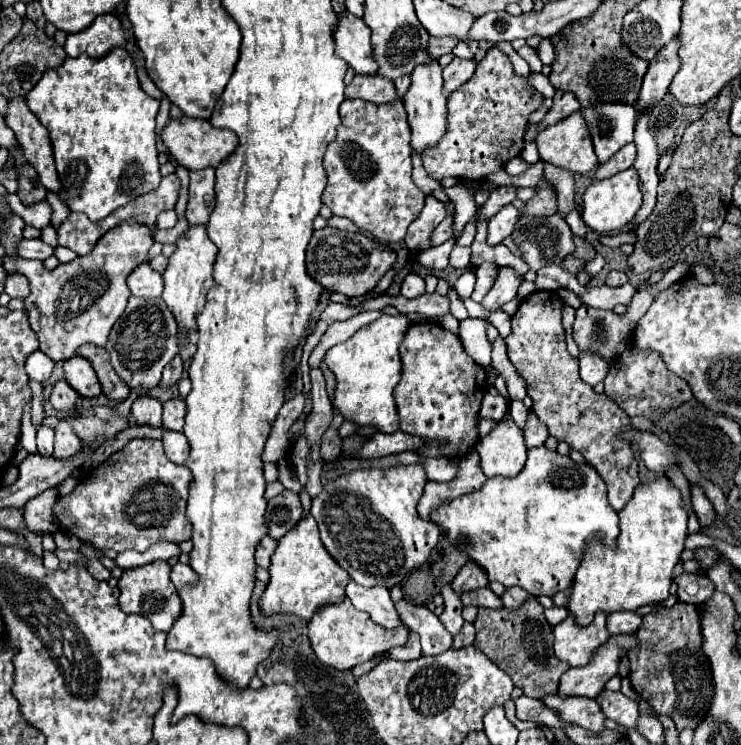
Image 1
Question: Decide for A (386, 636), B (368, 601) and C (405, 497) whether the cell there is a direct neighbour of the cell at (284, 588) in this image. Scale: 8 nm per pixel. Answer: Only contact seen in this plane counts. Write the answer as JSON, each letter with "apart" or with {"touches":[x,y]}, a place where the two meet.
{"A":{"touches":[325,605]},"B":{"touches":[345,588]},"C":{"touches":[326,549]}}

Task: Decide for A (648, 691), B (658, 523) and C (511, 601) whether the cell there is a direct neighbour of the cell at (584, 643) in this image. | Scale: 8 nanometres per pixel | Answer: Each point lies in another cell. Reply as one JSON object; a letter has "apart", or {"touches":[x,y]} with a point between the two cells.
{"A":"apart","B":{"touches":[589,623]},"C":"apart"}

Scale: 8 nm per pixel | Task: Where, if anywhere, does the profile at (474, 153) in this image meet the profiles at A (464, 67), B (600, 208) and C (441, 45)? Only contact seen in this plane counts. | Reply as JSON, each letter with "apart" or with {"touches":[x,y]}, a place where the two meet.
{"A":{"touches":[464,82]},"B":"apart","C":"apart"}

